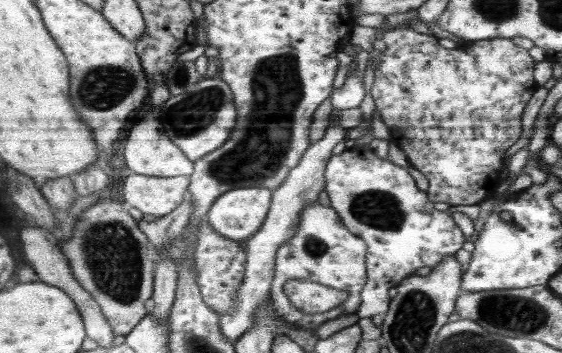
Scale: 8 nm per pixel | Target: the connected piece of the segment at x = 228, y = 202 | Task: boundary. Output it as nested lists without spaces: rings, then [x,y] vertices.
[[[239,187],[231,189],[220,195],[211,205],[206,214],[205,222],[212,231],[227,240],[240,242],[247,237],[252,237],[262,227],[270,209],[273,191],[265,187]]]

